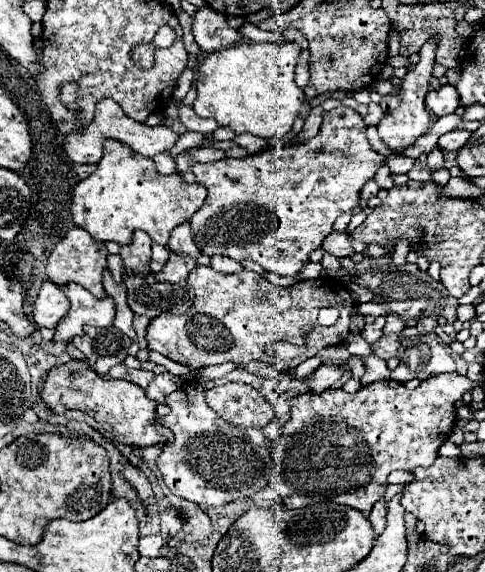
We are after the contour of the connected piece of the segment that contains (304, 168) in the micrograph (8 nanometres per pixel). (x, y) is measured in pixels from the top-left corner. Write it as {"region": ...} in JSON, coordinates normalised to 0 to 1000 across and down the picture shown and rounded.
{"region":[[[709,184],[676,194],[656,236],[627,250],[581,260],[540,260],[499,278],[404,285],[396,299],[404,316],[425,327],[429,344],[392,383],[400,421],[421,446],[470,446],[487,456],[520,453],[548,474],[610,484],[627,463],[639,460],[639,442],[660,435],[664,421],[689,404],[689,386],[738,358],[746,323],[771,309],[784,285],[792,285],[792,274],[767,264],[746,201]]]}

